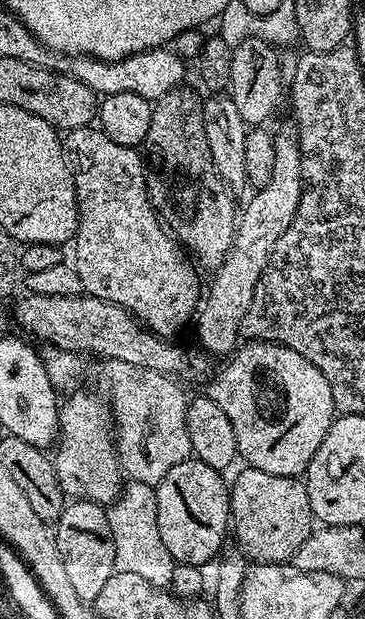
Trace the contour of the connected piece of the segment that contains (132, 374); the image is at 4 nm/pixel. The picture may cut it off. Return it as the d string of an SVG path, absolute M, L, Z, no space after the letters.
M111 360L105 361L103 366L103 393L114 423L114 441L116 455L120 457L120 469L131 481L155 487L162 476L174 468L174 464L182 464L182 460L192 454L192 441L188 432L189 395L184 395L175 377L162 372Z

